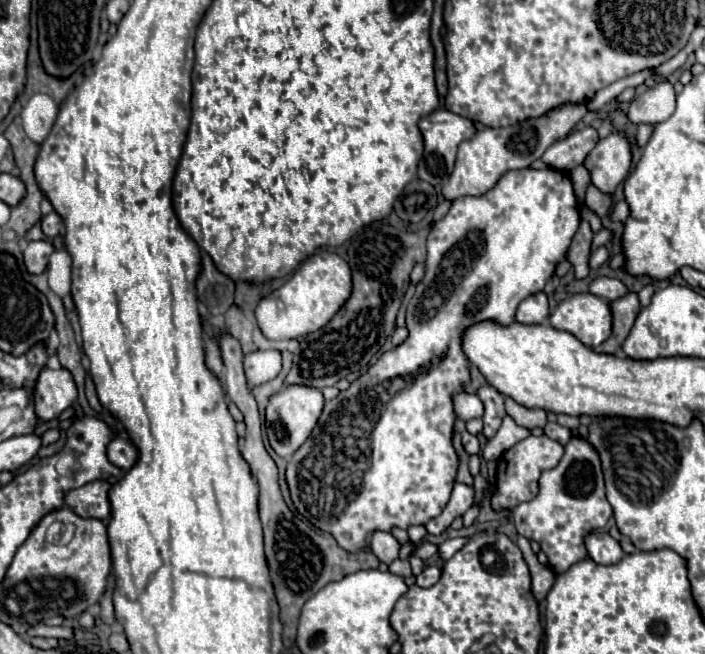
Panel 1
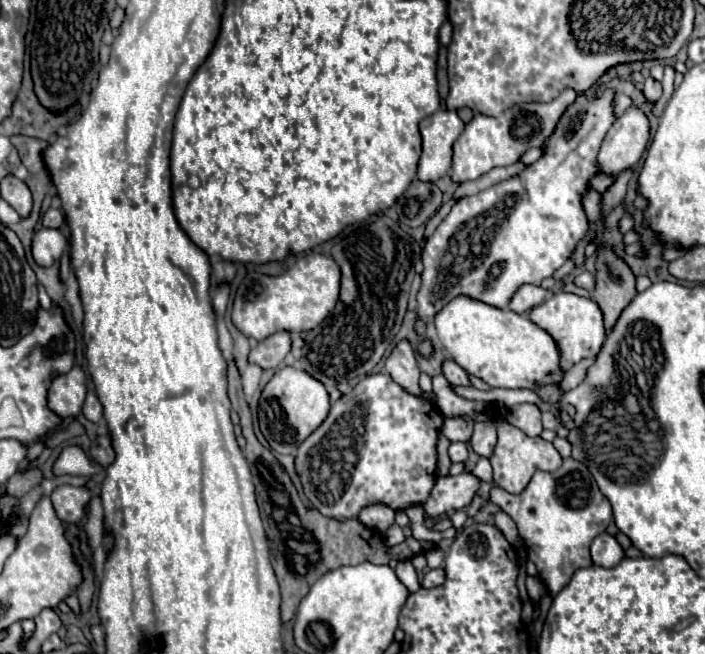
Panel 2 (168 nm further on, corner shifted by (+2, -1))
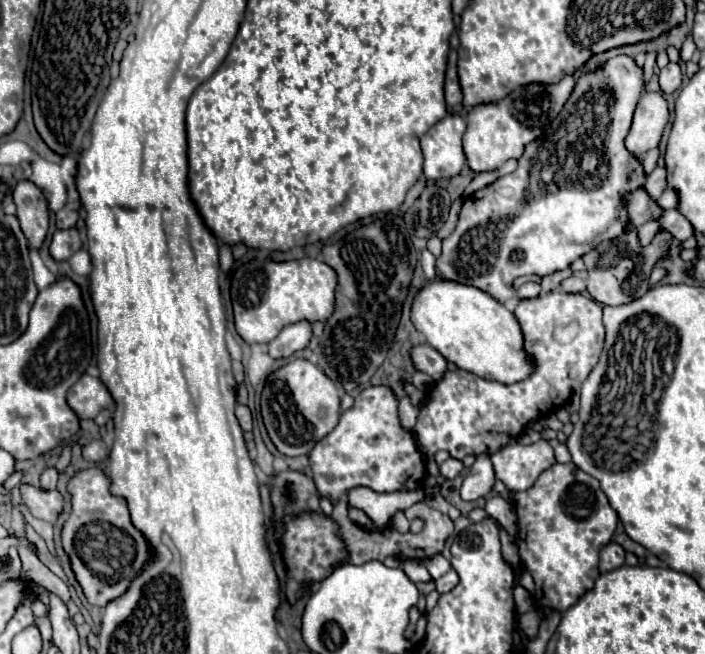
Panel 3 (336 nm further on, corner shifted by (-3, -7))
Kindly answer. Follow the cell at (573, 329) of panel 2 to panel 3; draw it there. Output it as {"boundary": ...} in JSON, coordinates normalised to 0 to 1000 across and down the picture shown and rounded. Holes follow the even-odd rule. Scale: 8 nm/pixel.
{"boundary":[[[783,445],[760,457],[738,460],[729,479],[743,506],[743,531],[760,552],[757,570],[738,586],[709,589],[664,567],[635,567],[635,573],[630,573],[613,595],[613,610],[596,625],[587,653],[596,687],[604,696],[630,687],[638,690],[641,699],[658,702],[664,693],[681,696],[706,690],[718,677],[732,674],[743,650],[755,641],[794,625],[845,561],[857,528],[857,494],[854,466],[843,457]],[[809,497],[820,497],[817,509],[800,512],[800,518],[791,521],[789,503],[803,503]]]}

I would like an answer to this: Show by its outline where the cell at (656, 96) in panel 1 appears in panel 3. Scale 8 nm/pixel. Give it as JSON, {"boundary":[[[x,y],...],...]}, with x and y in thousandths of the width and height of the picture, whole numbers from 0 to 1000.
{"boundary":[[[948,96],[936,115],[933,115],[933,124],[936,124],[936,139],[942,145],[950,145],[962,136],[962,130],[967,127],[967,109],[965,109],[965,99],[962,96]]]}

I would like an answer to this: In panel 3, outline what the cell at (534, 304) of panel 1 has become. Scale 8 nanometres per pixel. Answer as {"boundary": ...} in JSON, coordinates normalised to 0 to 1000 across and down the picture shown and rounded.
{"boundary":[[[752,430],[752,433],[743,433],[732,448],[735,448],[735,457],[757,457],[766,451],[766,436]]]}

